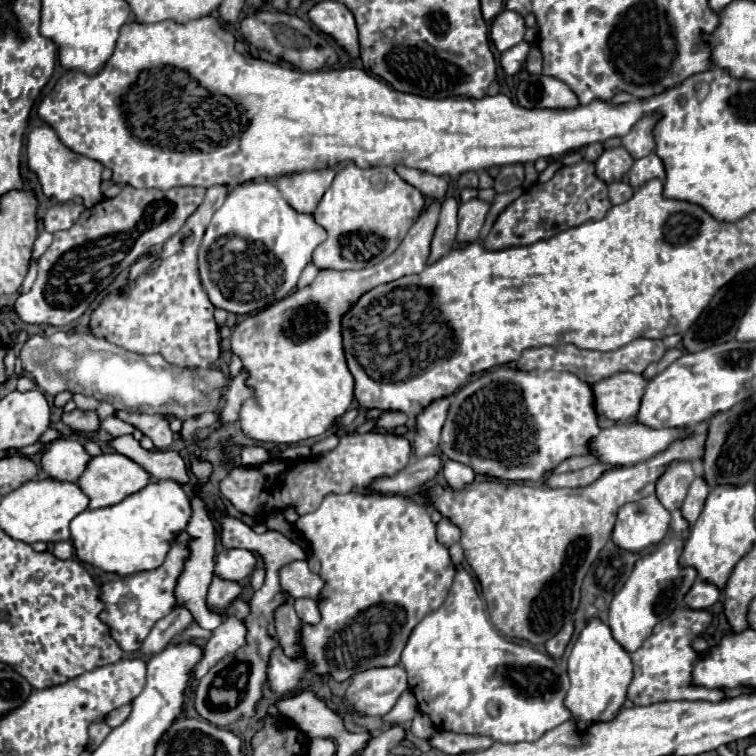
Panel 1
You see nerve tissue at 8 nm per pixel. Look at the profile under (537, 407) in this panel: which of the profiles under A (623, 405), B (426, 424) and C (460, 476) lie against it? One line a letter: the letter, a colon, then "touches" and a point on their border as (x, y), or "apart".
A: touches (592, 403)
B: touches (443, 424)
C: touches (463, 463)

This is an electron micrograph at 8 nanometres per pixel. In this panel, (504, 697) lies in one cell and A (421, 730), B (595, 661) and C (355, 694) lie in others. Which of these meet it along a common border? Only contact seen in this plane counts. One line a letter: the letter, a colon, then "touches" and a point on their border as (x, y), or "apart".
A: touches (429, 718)
B: touches (567, 692)
C: touches (406, 675)

